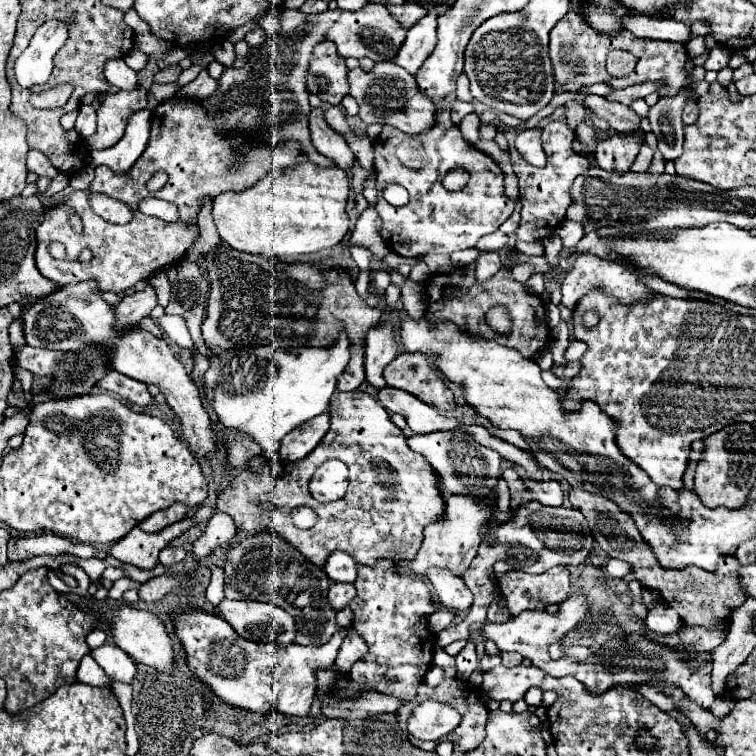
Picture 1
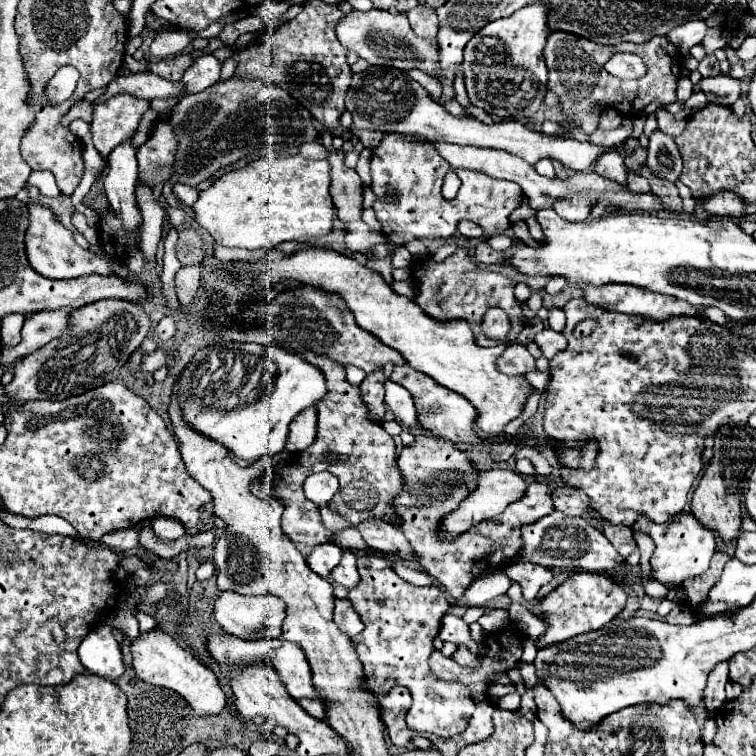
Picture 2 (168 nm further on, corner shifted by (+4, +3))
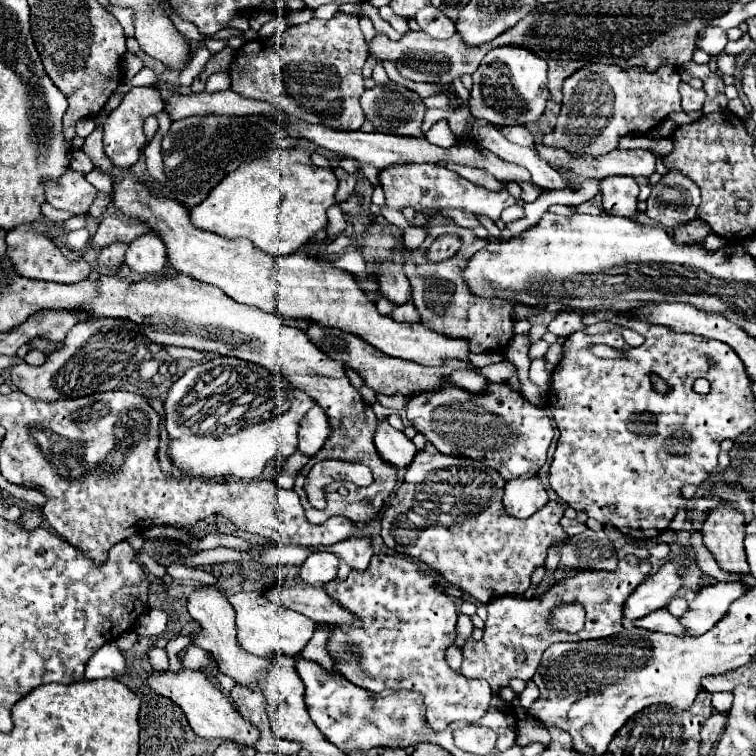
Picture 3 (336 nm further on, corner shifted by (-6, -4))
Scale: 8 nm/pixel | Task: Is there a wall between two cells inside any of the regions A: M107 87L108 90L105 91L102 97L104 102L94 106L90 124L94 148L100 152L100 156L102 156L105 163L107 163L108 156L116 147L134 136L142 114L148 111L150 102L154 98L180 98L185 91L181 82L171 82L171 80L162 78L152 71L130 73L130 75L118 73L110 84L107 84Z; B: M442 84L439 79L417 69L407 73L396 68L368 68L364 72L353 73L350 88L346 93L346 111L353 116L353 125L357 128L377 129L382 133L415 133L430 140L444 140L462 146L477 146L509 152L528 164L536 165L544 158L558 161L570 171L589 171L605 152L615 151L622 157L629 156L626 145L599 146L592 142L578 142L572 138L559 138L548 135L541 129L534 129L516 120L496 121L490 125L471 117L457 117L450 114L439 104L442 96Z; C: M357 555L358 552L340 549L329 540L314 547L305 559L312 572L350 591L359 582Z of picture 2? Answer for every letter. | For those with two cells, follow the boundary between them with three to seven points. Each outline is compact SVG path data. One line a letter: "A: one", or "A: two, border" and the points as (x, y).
A: two, border (104, 99), (109, 98), (115, 93), (124, 92), (150, 101)
B: two, border (406, 73), (422, 87), (437, 102)
C: two, border (343, 549), (339, 561), (329, 574), (329, 578)

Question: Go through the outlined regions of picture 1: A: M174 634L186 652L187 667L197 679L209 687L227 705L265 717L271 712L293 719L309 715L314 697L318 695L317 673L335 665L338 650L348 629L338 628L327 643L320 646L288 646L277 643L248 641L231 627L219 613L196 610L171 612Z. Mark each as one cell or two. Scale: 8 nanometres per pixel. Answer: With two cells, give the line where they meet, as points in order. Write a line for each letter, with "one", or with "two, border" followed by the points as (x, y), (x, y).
A: one

